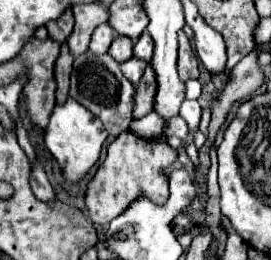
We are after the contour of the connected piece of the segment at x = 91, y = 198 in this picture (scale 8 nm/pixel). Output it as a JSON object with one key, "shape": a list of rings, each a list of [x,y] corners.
{"shape":[[[134,132],[128,134],[120,134],[114,142],[108,144],[108,154],[106,160],[100,164],[96,176],[90,180],[88,190],[86,190],[86,208],[90,212],[90,218],[94,224],[108,224],[112,222],[116,216],[120,216],[136,198],[146,196],[152,202],[166,204],[168,200],[168,176],[166,176],[166,168],[170,168],[174,162],[178,160],[178,150],[172,148],[166,142],[156,142],[156,140],[144,140],[140,136],[136,136]]]}

